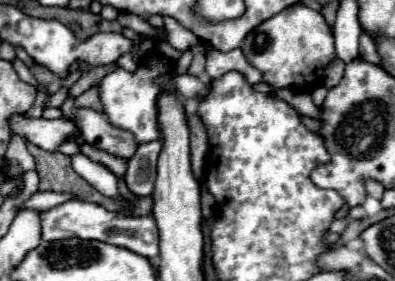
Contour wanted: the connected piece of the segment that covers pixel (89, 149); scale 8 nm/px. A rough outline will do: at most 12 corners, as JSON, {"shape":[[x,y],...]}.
{"shape":[[79,144],[81,154],[103,164],[117,178],[127,172],[125,158],[99,150],[95,146]]}

